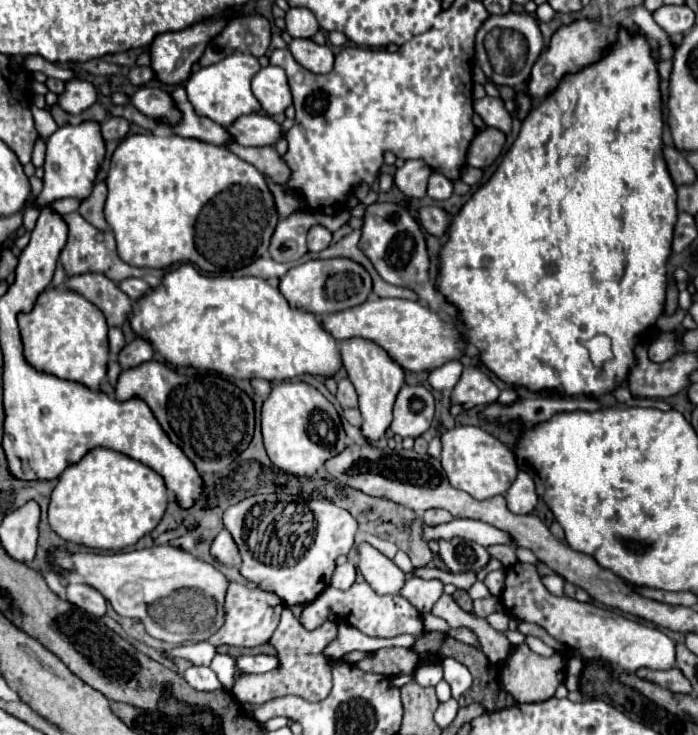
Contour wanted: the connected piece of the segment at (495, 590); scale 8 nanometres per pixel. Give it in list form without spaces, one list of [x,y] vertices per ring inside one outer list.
[[[506,569],[488,573],[488,577],[486,577],[484,583],[486,583],[486,587],[492,591],[492,595],[496,595],[496,597],[502,595],[502,591],[504,591],[504,577],[506,577]]]

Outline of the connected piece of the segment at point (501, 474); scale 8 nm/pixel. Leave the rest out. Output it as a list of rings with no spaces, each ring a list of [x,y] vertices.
[[[470,425],[454,427],[442,435],[440,461],[444,465],[444,471],[448,473],[450,483],[456,489],[470,493],[474,499],[488,499],[488,497],[506,493],[518,475],[516,459],[514,459],[514,453],[510,451],[510,447],[506,447],[498,439],[494,439],[490,433],[486,433],[478,427],[470,427]]]

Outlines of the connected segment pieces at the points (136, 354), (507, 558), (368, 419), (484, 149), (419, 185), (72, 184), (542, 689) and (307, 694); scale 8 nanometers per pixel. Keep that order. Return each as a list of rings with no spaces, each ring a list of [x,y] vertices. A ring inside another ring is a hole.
[[[136,337],[132,343],[128,343],[128,345],[120,351],[118,361],[120,361],[122,369],[130,369],[130,367],[134,367],[134,365],[140,365],[140,363],[150,361],[152,357],[154,357],[152,345],[150,345],[146,339]]]
[[[490,545],[488,547],[488,553],[498,559],[504,567],[512,567],[514,563],[518,563],[518,557],[516,557],[516,549],[514,547],[508,547],[508,545]]]
[[[350,337],[340,341],[340,351],[342,351],[342,361],[348,371],[348,379],[356,387],[358,401],[360,401],[360,413],[364,417],[362,425],[362,435],[376,441],[384,437],[388,425],[392,423],[392,405],[394,399],[404,385],[404,369],[376,343],[360,337]]]
[[[494,127],[482,129],[474,137],[474,141],[468,149],[468,165],[480,167],[480,169],[492,165],[498,159],[498,155],[502,153],[504,143],[506,143],[506,135],[500,129],[494,129]]]
[[[410,159],[396,171],[394,183],[406,197],[418,199],[426,195],[426,183],[430,173],[432,169],[422,159]]]
[[[84,121],[80,125],[64,125],[52,137],[48,137],[46,161],[44,161],[44,189],[24,209],[24,223],[22,223],[24,229],[26,231],[34,229],[34,223],[38,219],[38,209],[42,205],[48,205],[52,201],[66,199],[66,197],[86,199],[92,193],[98,167],[104,161],[104,153],[106,153],[106,145],[100,133],[100,123],[96,121]]]
[[[526,643],[518,645],[512,653],[512,657],[506,661],[502,669],[502,683],[504,689],[516,699],[516,703],[538,703],[546,701],[556,693],[556,687],[566,677],[566,657],[562,653],[556,653],[552,657],[542,657],[530,651]]]
[[[284,609],[280,625],[270,639],[270,645],[274,645],[274,649],[278,651],[280,665],[262,675],[242,675],[232,689],[236,701],[240,703],[252,701],[260,705],[260,701],[270,701],[272,697],[280,697],[284,693],[296,693],[308,701],[324,699],[328,695],[328,689],[332,687],[332,675],[328,669],[328,665],[332,665],[332,659],[326,659],[320,653],[334,637],[336,637],[336,623],[324,621],[320,627],[308,631],[288,609]]]

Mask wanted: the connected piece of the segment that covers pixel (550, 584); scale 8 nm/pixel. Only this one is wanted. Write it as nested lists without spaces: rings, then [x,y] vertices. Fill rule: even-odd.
[[[548,575],[548,577],[542,577],[542,583],[544,583],[544,587],[546,587],[552,595],[556,595],[556,597],[562,597],[562,595],[564,595],[564,591],[562,591],[564,579],[562,579],[560,575]]]

